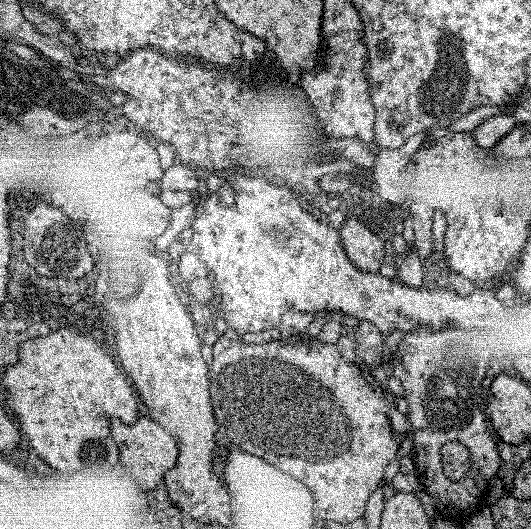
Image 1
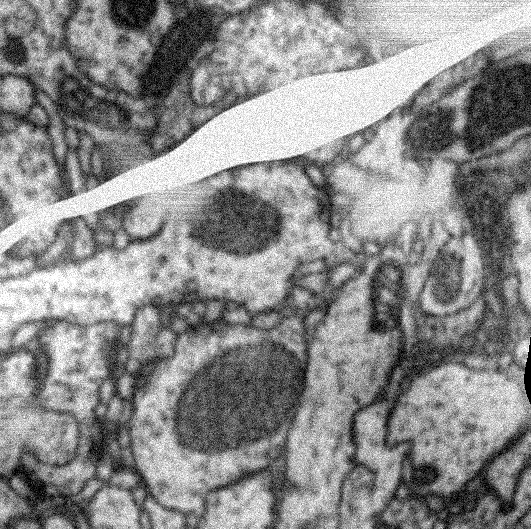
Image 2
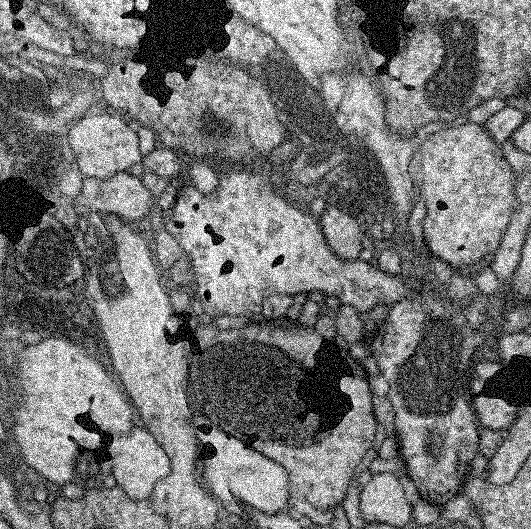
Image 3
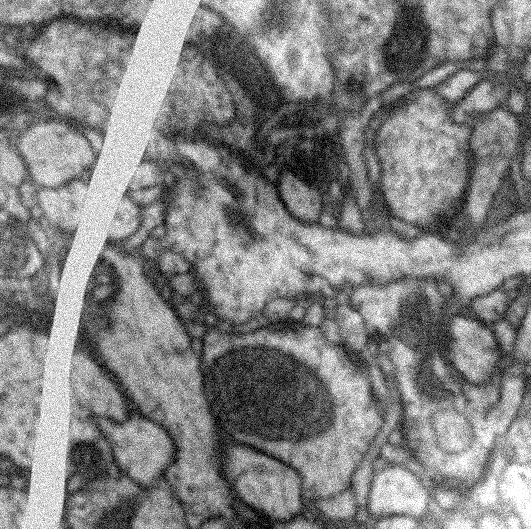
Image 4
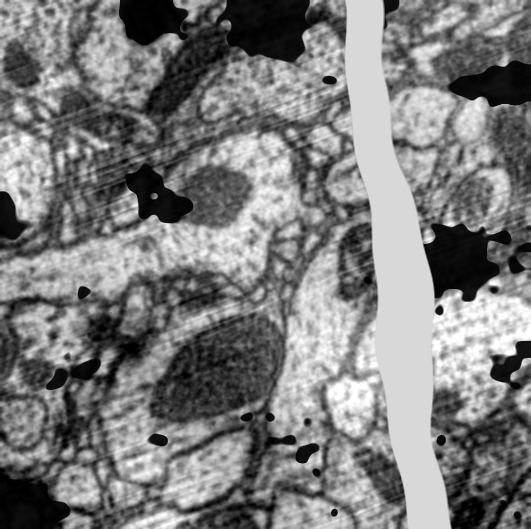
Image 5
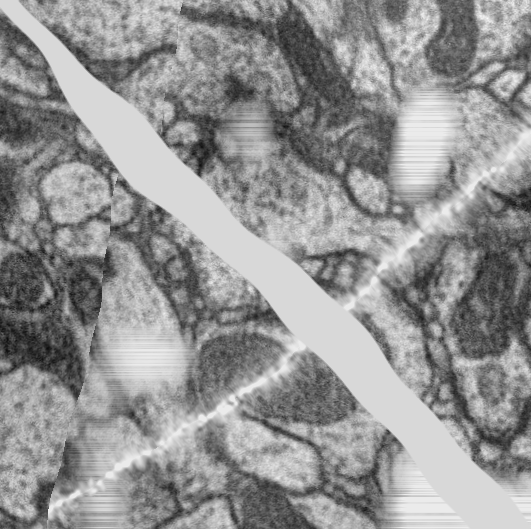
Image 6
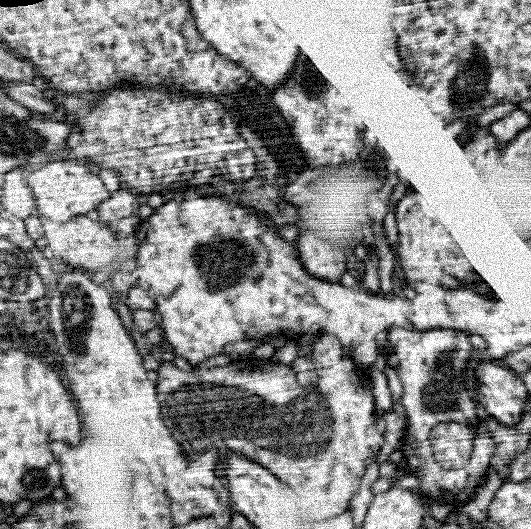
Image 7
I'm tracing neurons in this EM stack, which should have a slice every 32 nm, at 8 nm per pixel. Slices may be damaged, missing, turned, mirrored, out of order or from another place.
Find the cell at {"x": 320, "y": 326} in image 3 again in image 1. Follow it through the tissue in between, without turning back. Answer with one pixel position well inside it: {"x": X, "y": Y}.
{"x": 348, "y": 349}

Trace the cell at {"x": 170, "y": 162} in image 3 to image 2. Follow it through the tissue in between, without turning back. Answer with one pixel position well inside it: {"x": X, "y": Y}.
{"x": 344, "y": 177}

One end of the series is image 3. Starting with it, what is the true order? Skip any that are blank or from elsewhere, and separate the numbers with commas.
3, 6, 1, 4, 7, 5, 2

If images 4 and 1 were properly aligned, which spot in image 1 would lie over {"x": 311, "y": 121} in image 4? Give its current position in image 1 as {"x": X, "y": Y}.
{"x": 350, "y": 158}

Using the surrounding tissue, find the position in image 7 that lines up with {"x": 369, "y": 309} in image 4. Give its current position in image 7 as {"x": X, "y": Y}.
{"x": 406, "y": 349}

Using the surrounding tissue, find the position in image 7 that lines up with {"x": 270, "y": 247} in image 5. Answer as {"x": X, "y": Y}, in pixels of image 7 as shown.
{"x": 163, "y": 319}

